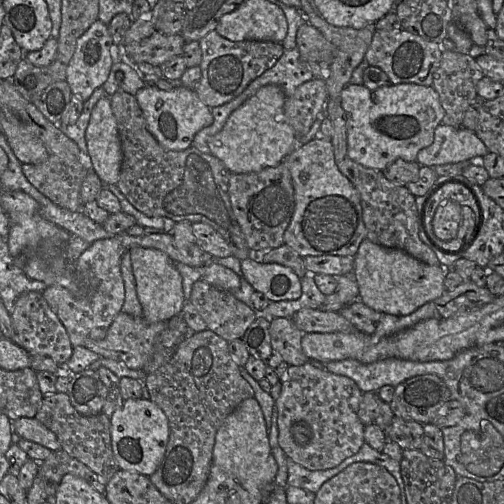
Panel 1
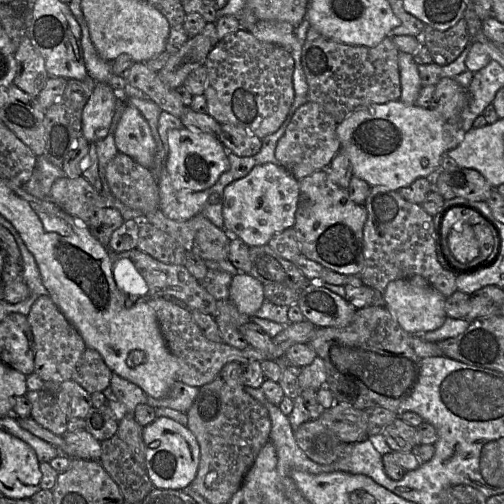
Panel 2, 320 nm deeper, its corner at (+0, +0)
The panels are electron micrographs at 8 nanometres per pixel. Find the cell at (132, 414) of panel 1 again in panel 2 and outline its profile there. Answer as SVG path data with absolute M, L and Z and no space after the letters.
M157 417L143 427L147 475L158 489L182 490L195 479L200 462L200 447L191 430L168 417Z

